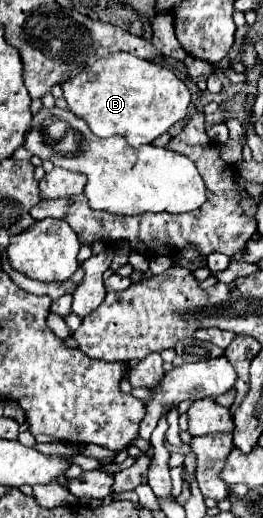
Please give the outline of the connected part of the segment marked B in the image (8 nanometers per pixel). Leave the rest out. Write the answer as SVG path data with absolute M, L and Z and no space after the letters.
M129 52L109 54L109 58L99 58L85 66L75 78L63 84L63 96L69 110L87 120L93 134L101 138L123 134L133 148L151 144L165 134L175 122L187 116L191 104L191 92L183 80L161 64Z

